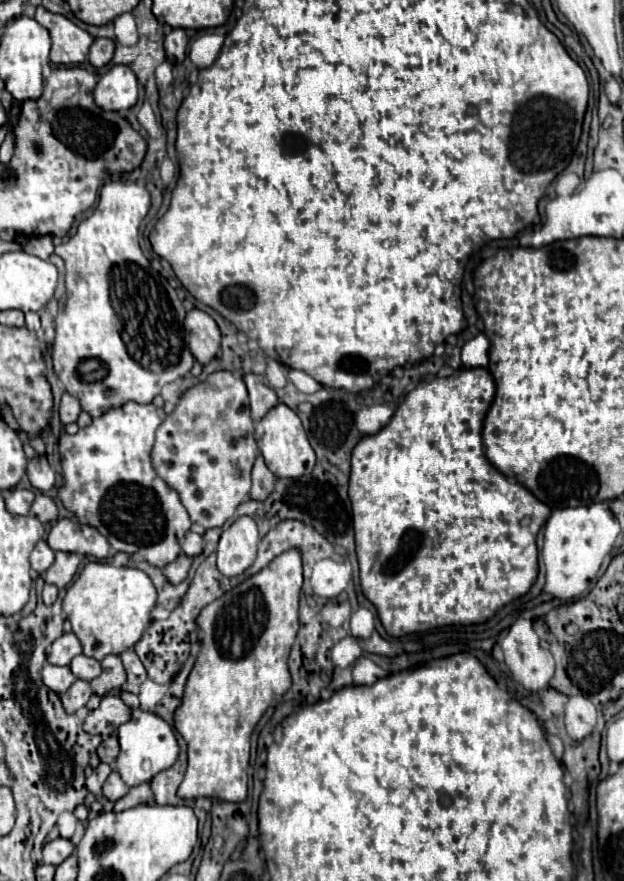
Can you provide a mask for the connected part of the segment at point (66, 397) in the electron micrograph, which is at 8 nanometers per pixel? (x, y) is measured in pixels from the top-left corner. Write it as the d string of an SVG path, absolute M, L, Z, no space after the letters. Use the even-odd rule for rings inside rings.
M62 394L62 402L60 402L60 408L58 408L58 414L60 414L60 422L62 424L70 424L70 422L76 422L78 420L78 414L82 412L80 408L80 402L70 396L70 394Z

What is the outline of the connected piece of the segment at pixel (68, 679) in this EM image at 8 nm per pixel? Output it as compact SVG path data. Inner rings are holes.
M46 664L42 668L42 682L54 690L56 694L62 694L66 692L74 682L76 682L76 676L72 674L72 670L68 666L54 666L54 664Z

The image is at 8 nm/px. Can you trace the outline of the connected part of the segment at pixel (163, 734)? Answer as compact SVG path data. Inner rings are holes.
M132 710L132 720L118 728L120 738L120 756L116 760L116 772L132 788L144 782L150 782L158 772L170 768L178 758L178 742L170 724L160 716L144 710Z

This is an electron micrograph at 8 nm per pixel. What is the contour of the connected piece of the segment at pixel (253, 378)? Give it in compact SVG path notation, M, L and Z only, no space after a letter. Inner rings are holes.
M246 374L244 384L250 394L250 408L252 408L252 418L260 420L266 416L266 412L278 404L276 392L264 382L264 378L256 374Z

